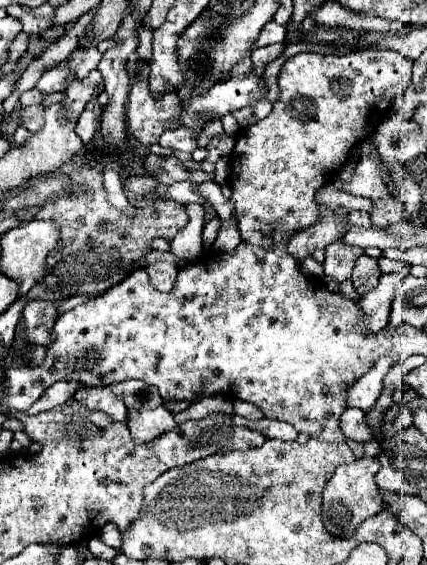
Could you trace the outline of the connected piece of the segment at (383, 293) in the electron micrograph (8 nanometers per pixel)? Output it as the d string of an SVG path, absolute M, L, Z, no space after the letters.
M404 265L400 271L394 273L386 273L380 277L378 285L360 297L358 307L362 307L362 315L364 319L358 323L360 329L366 335L378 333L380 329L384 329L384 325L388 323L388 315L390 315L390 305L394 299L394 291L398 281L402 281L406 275L410 273L410 265Z

